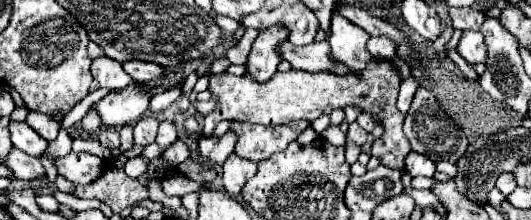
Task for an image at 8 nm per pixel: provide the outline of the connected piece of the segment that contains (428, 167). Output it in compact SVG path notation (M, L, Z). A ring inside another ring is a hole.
M412 151L410 157L406 157L406 173L410 173L412 177L432 177L436 173L436 165L426 155Z

